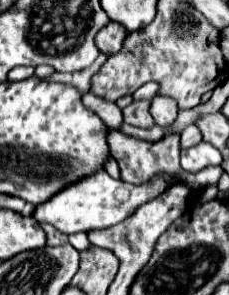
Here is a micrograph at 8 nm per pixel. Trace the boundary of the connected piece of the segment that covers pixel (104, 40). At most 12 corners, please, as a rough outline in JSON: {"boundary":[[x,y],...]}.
{"boundary":[[107,23],[95,37],[99,51],[113,55],[121,49],[127,29]]}

